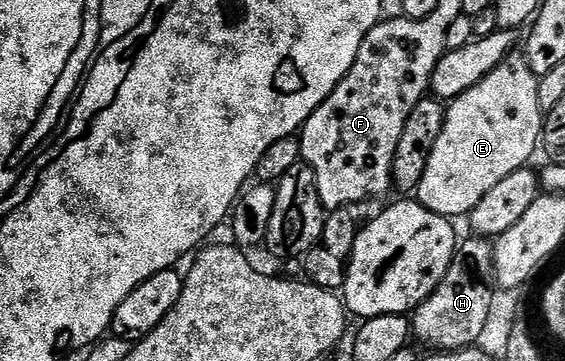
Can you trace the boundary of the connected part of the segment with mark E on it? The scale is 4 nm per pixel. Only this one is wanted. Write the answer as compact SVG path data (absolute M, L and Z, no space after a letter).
M513 52L504 59L504 62L498 64L496 68L488 76L482 80L478 80L478 84L474 84L474 88L470 88L466 92L462 92L462 96L451 99L447 103L444 111L444 123L438 132L438 140L434 140L434 148L430 152L430 160L426 160L426 172L422 176L422 184L418 184L415 190L415 197L430 212L438 212L444 218L459 220L460 217L471 215L473 208L478 204L478 200L482 200L482 196L486 196L486 192L490 192L490 188L494 188L500 181L506 180L506 176L510 176L510 172L518 172L525 169L529 165L528 162L532 158L532 153L538 150L542 142L542 131L544 128L545 111L540 109L538 104L538 84L540 79L534 71L526 64L526 60L519 53Z

